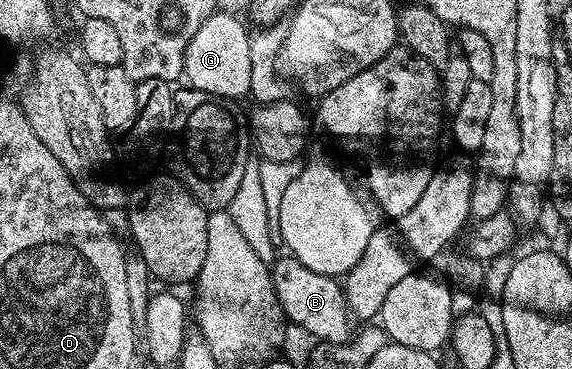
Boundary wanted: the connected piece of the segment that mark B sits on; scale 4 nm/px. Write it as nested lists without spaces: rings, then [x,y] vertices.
[[[283,256],[271,263],[272,287],[285,319],[296,326],[301,326],[308,334],[324,344],[347,342],[354,333],[354,315],[348,308],[343,285],[330,276],[322,276],[322,272],[313,272],[298,259]]]

